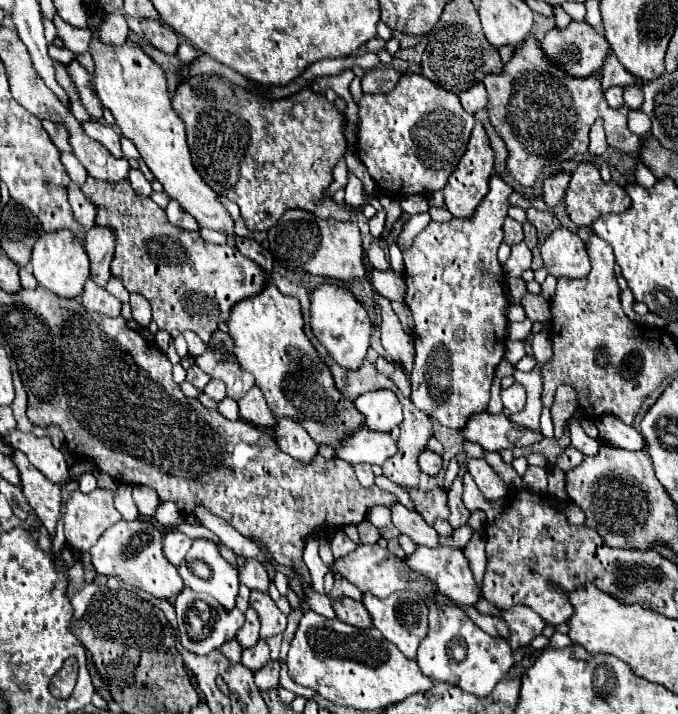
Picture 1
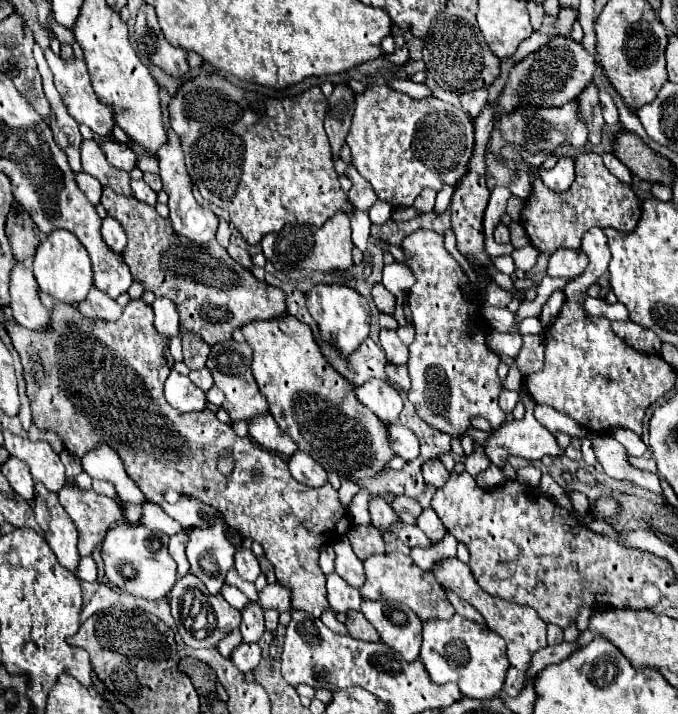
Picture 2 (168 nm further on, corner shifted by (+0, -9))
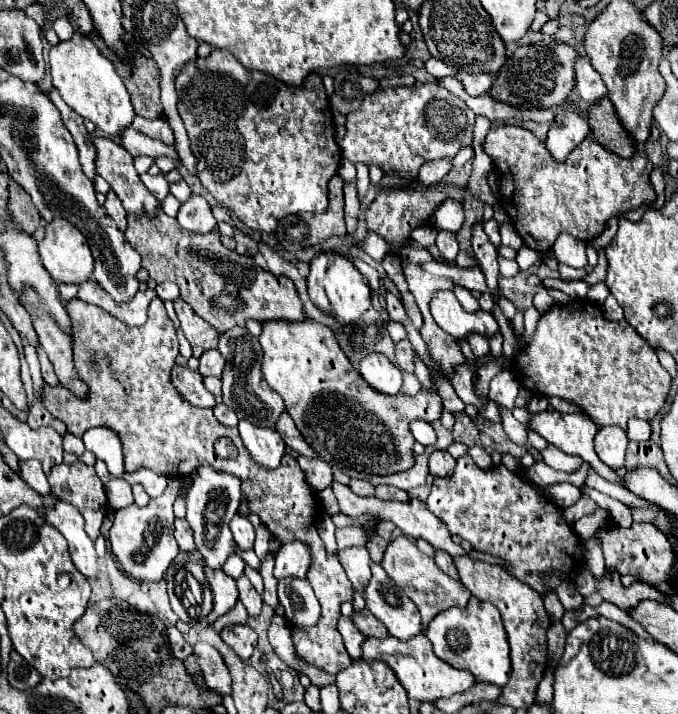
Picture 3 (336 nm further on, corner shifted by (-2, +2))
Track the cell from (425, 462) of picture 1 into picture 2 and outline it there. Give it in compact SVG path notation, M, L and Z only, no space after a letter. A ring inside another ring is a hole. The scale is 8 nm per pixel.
M436 459L436 461L426 461L424 465L422 465L422 473L424 473L424 481L428 483L428 485L432 485L432 487L442 487L448 479L450 479L450 473L448 473L448 469Z

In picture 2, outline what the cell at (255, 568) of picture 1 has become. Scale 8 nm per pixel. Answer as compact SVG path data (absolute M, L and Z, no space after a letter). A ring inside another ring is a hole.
M238 547L238 551L236 551L236 571L242 579L246 579L250 583L254 583L256 577L262 573L260 565L258 565L258 559L252 553L252 549Z

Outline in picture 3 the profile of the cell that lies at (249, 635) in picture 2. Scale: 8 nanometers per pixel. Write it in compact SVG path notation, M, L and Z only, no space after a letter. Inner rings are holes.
M244 574L236 580L236 584L238 584L238 592L240 592L240 598L238 598L238 600L246 606L248 614L250 614L252 618L258 618L260 612L262 612L262 606L264 606L262 596L252 588L250 580L248 580Z

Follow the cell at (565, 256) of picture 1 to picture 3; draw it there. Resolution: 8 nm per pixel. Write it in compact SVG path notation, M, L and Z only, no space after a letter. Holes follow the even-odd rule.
M566 232L562 236L558 236L552 250L560 264L566 264L572 268L584 268L588 264L586 262L586 242L578 240Z

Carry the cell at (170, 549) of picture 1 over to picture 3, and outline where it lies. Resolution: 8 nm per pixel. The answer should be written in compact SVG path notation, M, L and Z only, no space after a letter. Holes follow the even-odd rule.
M176 518L176 522L174 522L174 538L176 538L182 552L194 552L194 538L192 538L192 532L190 532L190 526L186 524L186 520Z

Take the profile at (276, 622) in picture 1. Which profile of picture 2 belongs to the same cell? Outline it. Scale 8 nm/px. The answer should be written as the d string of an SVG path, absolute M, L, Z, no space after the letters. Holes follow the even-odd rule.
M276 581L274 585L266 585L264 591L260 591L260 607L262 609L276 609L276 611L288 611L290 609L290 589Z

